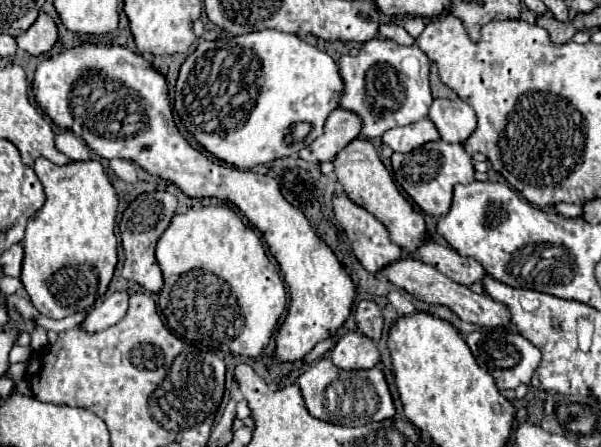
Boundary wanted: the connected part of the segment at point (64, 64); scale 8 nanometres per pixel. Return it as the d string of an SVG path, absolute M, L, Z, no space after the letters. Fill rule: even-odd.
M85 43L75 49L67 49L39 63L35 71L35 79L33 79L33 93L39 107L53 119L57 127L73 129L73 133L83 137L85 143L91 147L91 151L95 151L99 157L129 159L137 163L139 167L143 167L147 173L175 183L189 197L227 199L245 213L245 217L263 233L269 245L269 251L277 259L283 279L291 291L287 317L283 325L279 327L279 333L275 339L277 361L293 363L293 361L303 359L319 341L325 341L331 335L335 335L335 331L345 323L355 299L355 285L351 277L345 273L345 269L341 267L341 263L337 261L337 257L333 255L333 251L327 247L327 243L315 235L305 215L281 195L279 183L273 177L259 175L247 169L221 165L209 159L203 151L191 147L191 143L183 137L183 133L175 125L165 77L157 73L139 53L133 53L119 45L103 47L103 45L91 45L91 43ZM67 55L93 55L93 57L79 59L77 69L71 69L73 63L69 61Z

